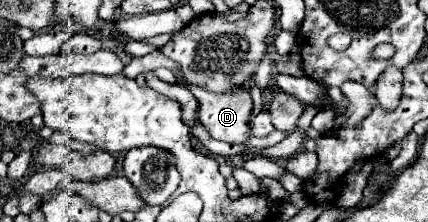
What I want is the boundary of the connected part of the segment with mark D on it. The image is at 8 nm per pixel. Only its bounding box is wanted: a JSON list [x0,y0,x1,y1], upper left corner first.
[199,92,251,144]

